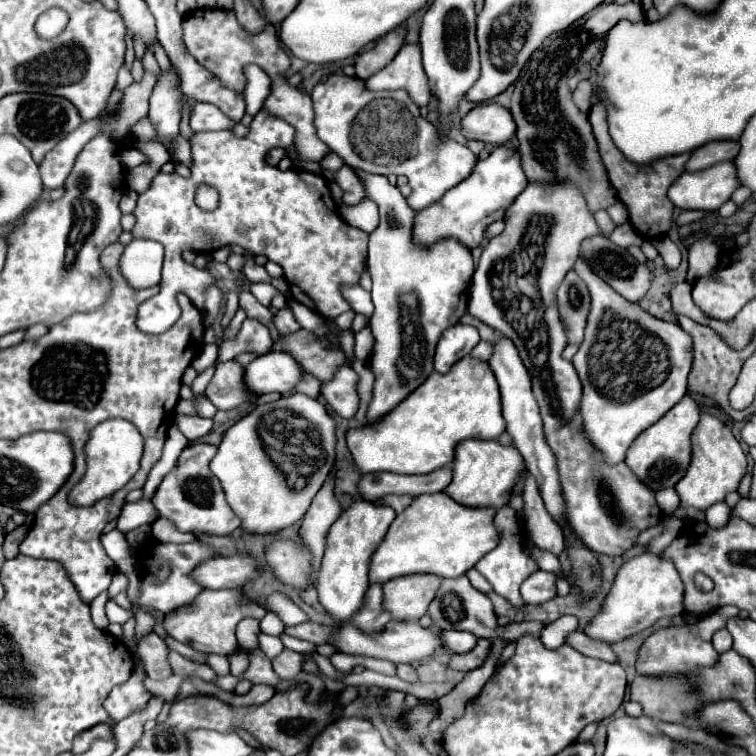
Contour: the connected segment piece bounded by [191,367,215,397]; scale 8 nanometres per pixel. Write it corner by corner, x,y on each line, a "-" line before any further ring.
209,367
207,371
203,371
195,381
193,381
193,385
191,385
191,389
193,389
193,395
195,397
201,397
203,393
205,393
205,387
207,387
207,383
211,381
211,377
213,377
213,371
215,371
215,367

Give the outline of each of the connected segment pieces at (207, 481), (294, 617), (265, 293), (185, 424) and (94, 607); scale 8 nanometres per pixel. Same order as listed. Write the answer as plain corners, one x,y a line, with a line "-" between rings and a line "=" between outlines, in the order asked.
193,443
183,449
175,469
165,475
159,489
153,495
153,505
157,507
159,515
173,521
179,531
189,533
213,533
213,535
227,535
239,527
237,515
229,503
225,503
225,495
221,491
221,483
217,483
215,475
209,469
211,459
215,457
217,447
207,443
=
271,593
267,595
265,599
265,609
275,613
285,627
291,627
291,625
301,625
301,623
307,623
309,617
303,609
299,609
287,595
283,593
=
251,283
251,289
253,289
253,295
257,297
257,301
266,307
271,305
271,297
275,295
273,293
273,289
271,289
271,285
267,285
267,283
=
177,415
177,425
179,425
179,431
189,439
189,441
195,441
195,439
201,439
205,437
211,427
213,427
213,421
211,419
203,419
203,417
179,417
=
105,593
105,595
99,595
99,597
91,603
91,617
93,617
93,623
95,623
99,629
107,629
107,625
109,625
107,615
105,615
105,603
107,603
107,593

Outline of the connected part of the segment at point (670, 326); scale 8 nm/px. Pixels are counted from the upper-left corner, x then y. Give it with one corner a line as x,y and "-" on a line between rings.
579,257
573,265
591,295
585,339
573,357
583,383
581,415
589,441
603,451
609,463
625,459
625,451
647,427
657,423
687,393
687,375
693,363
693,339
679,325
657,319
637,303
621,299

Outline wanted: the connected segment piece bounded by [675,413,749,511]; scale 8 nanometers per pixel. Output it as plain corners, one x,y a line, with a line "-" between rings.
703,413
697,431
693,433
693,465
685,477
675,485
681,507
693,507
699,511
707,511
711,505
725,501
725,497
739,489
739,481
747,473
747,455
743,453
739,441
733,437
727,425
723,425
717,417

